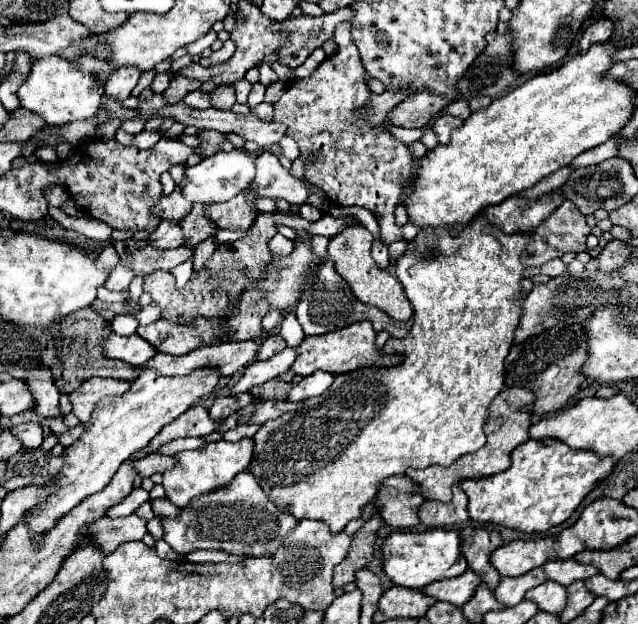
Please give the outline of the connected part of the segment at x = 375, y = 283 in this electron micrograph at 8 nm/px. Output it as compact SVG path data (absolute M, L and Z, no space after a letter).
M354 220L340 234L330 238L328 254L330 254L330 258L332 258L334 266L336 266L336 272L350 284L350 288L352 288L352 292L354 292L354 296L358 300L362 300L364 304L372 304L372 306L380 308L382 312L386 312L394 320L408 322L412 318L412 314L414 314L412 304L406 298L400 280L394 278L388 270L378 268L378 264L372 260L372 254L370 254L372 242L374 242L374 236L362 224L358 224Z

